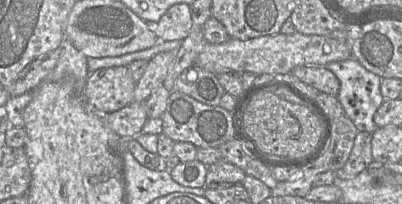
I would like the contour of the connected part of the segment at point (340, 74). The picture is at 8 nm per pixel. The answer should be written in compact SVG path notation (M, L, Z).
M353 57L330 62L325 67L339 80L337 99L346 116L352 120L358 132L372 134L377 129L374 114L384 100L380 92L382 78L368 71Z

